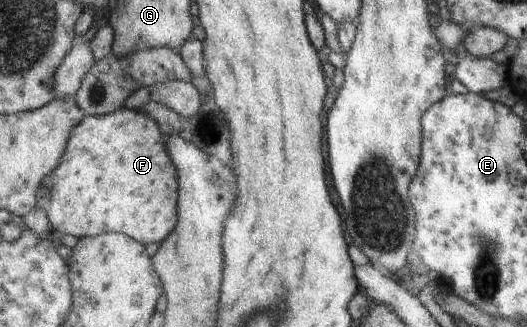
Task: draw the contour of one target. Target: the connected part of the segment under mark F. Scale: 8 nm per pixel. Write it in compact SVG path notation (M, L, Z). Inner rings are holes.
M125 107L103 116L85 115L71 130L66 146L63 158L43 178L36 192L36 207L47 214L52 230L78 239L117 230L143 244L162 243L175 230L178 222L175 166L167 154L165 136L151 116Z

